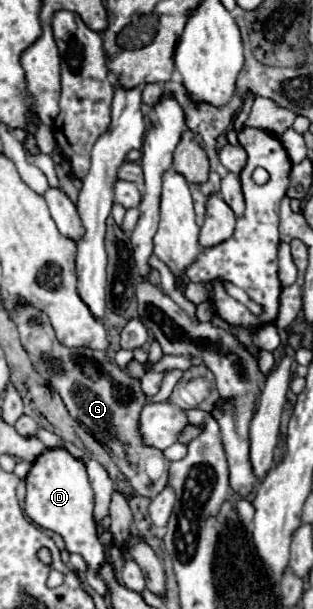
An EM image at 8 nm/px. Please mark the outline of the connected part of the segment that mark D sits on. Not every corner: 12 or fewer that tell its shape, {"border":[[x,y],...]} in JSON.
{"border":[[47,449],[27,475],[25,513],[63,537],[107,593],[85,465]]}

